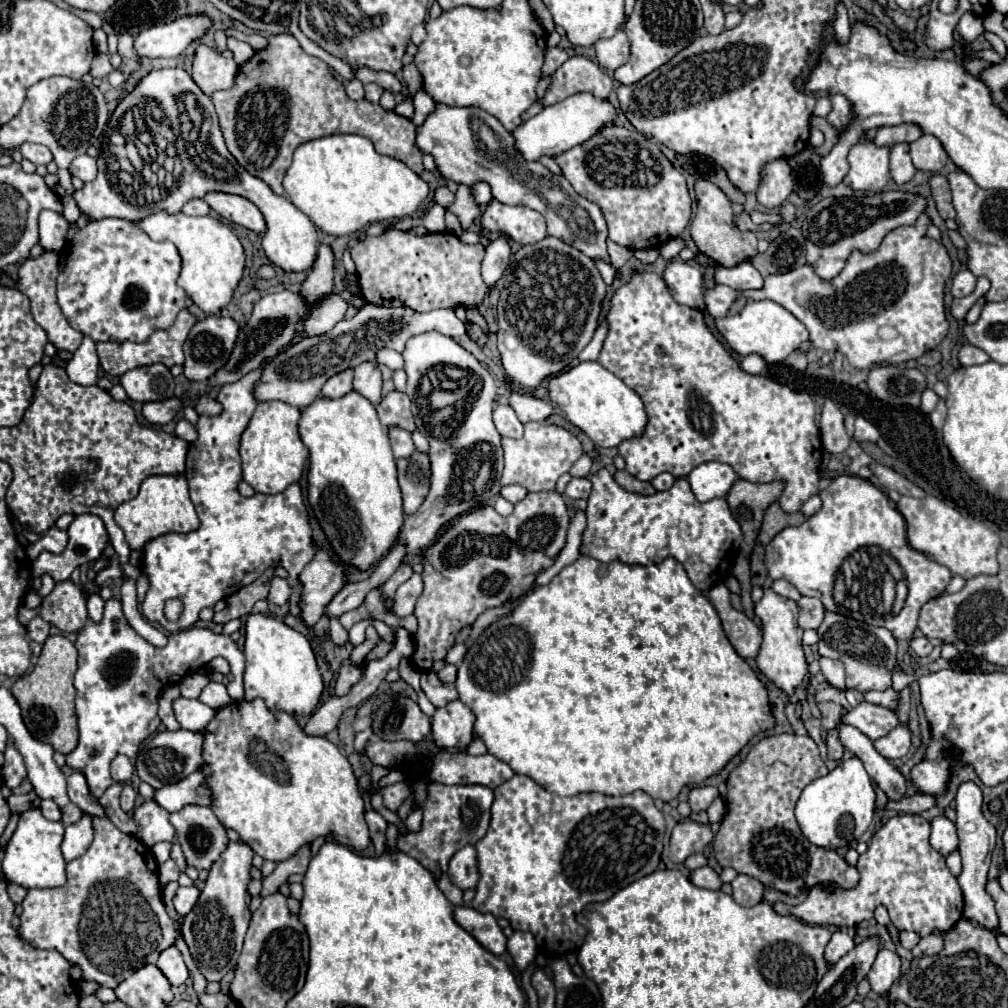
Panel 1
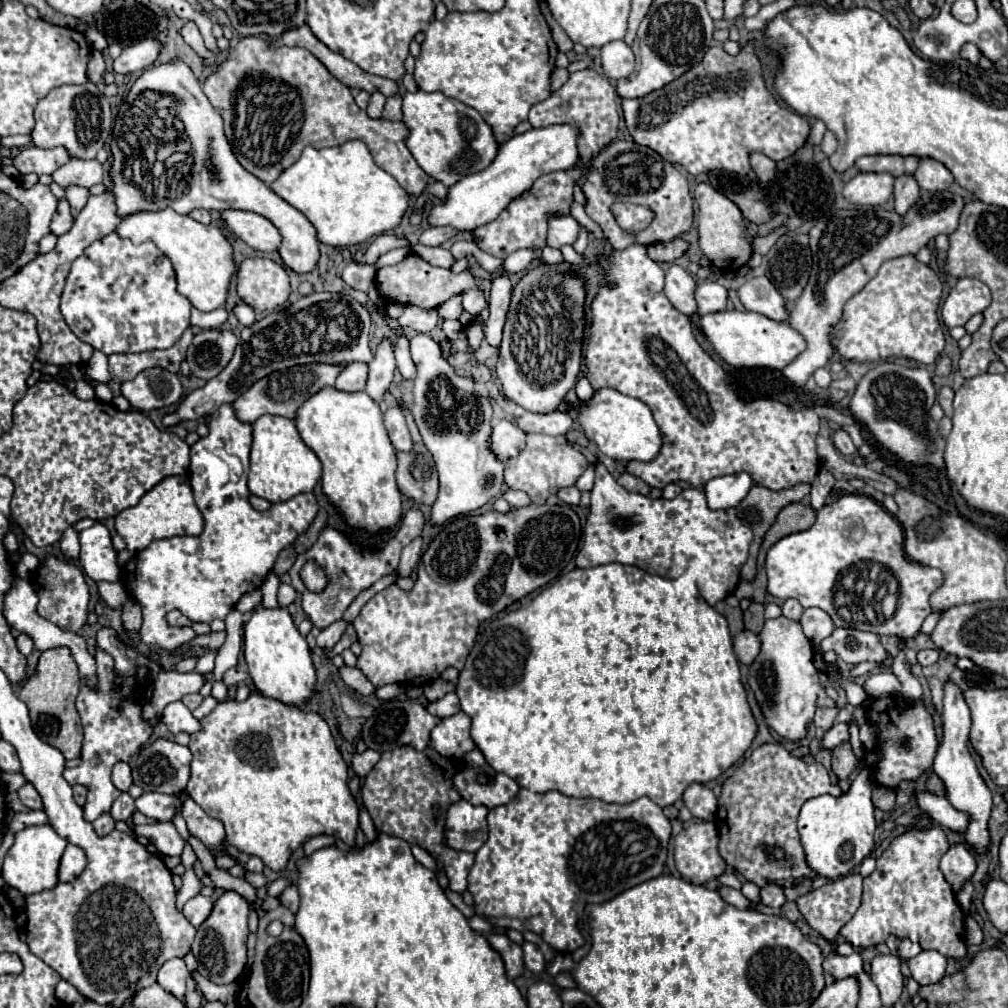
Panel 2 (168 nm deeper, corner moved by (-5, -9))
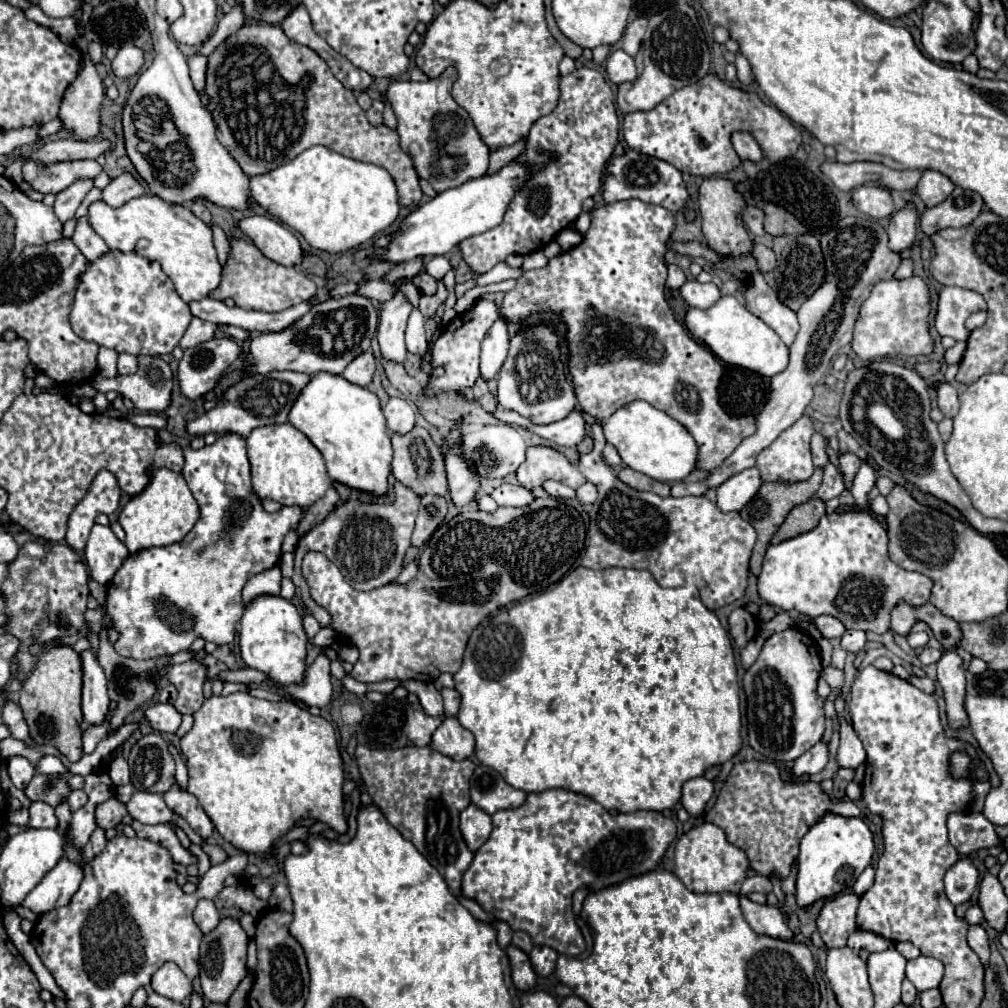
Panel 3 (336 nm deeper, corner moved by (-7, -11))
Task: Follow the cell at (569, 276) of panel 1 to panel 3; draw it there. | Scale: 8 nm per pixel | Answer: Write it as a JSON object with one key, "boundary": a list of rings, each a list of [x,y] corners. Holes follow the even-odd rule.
{"boundary":[[[541,321],[521,327],[511,337],[509,355],[497,375],[497,401],[505,409],[513,409],[537,425],[555,423],[575,409],[575,391],[567,381],[565,365],[561,361],[559,335],[553,325]]]}

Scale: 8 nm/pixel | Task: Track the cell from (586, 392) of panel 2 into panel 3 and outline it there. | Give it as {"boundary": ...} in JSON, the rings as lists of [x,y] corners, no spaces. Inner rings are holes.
{"boundary":[[[599,423],[591,425],[593,433],[593,451],[587,455],[581,455],[579,459],[579,471],[591,481],[599,497],[593,503],[593,509],[589,513],[589,533],[587,533],[587,547],[581,557],[581,565],[589,569],[607,569],[607,567],[629,567],[629,569],[647,569],[655,581],[661,587],[681,587],[685,583],[693,583],[699,593],[701,601],[707,609],[715,611],[719,607],[725,607],[745,595],[747,589],[747,577],[749,577],[749,557],[751,549],[755,545],[757,533],[755,529],[739,517],[739,513],[721,513],[713,501],[707,497],[659,497],[655,493],[635,491],[623,481],[617,479],[613,469],[603,459],[603,447],[605,437]]]}

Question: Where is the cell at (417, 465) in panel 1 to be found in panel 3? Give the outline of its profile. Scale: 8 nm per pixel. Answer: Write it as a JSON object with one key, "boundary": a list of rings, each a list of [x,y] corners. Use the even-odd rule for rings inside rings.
{"boundary":[[[413,427],[407,435],[393,435],[393,475],[399,483],[415,491],[419,497],[423,495],[447,495],[447,479],[445,479],[445,465],[443,453],[439,445],[433,443],[429,433],[423,427]]]}

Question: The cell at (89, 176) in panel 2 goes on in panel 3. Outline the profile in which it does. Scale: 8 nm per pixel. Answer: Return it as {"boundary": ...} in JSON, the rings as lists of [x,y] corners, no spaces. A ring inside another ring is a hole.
{"boundary":[[[93,159],[63,161],[53,163],[49,167],[29,161],[23,165],[23,179],[29,181],[33,189],[41,193],[59,193],[79,179],[95,179],[101,171],[103,167]]]}

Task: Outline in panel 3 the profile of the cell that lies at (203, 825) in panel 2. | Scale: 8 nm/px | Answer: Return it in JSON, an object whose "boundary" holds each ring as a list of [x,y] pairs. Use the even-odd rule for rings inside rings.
{"boundary":[[[173,785],[163,797],[165,797],[165,803],[175,813],[179,813],[191,825],[191,829],[195,829],[203,839],[207,839],[207,837],[213,835],[215,827],[213,827],[209,815],[203,811],[203,807],[199,805],[199,801],[191,793],[179,791],[179,787]]]}

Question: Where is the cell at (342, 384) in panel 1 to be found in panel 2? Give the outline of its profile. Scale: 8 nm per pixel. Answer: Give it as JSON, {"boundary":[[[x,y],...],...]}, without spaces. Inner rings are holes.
{"boundary":[[[349,363],[341,369],[335,387],[341,391],[363,391],[367,383],[367,365],[365,363]]]}

